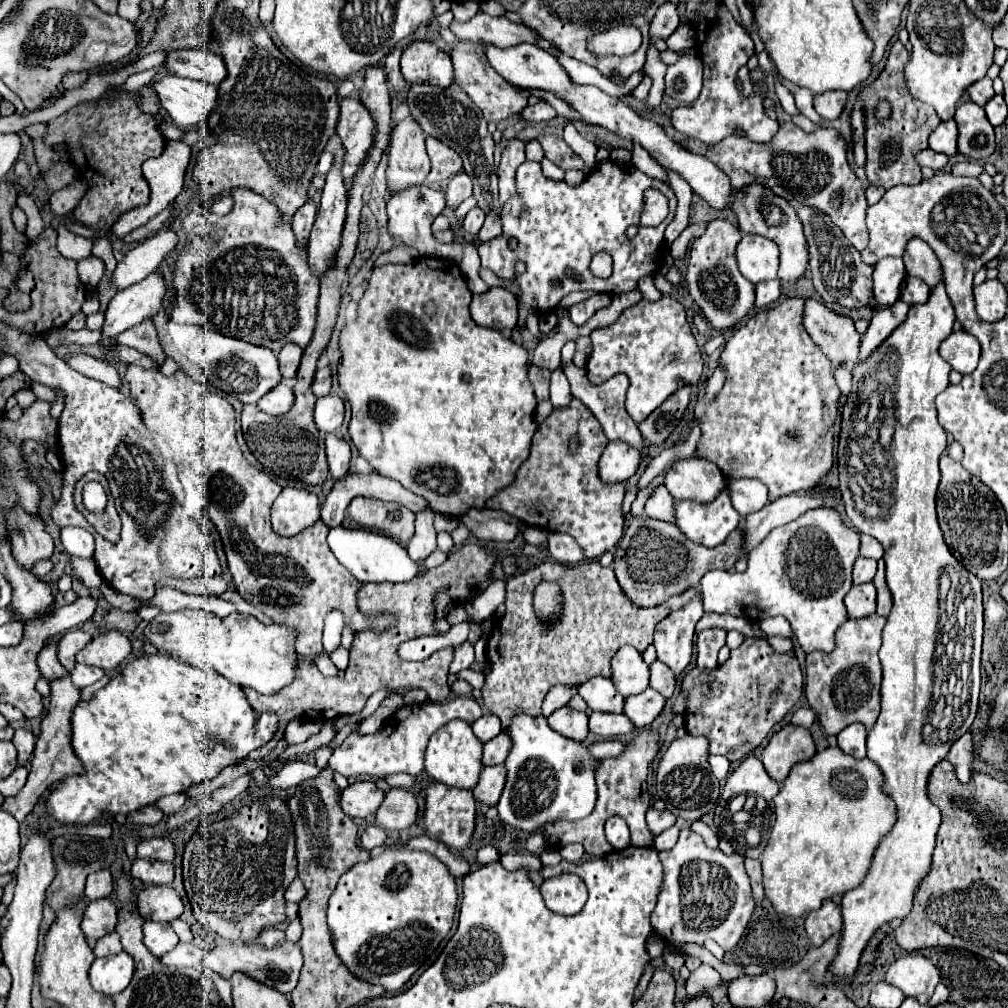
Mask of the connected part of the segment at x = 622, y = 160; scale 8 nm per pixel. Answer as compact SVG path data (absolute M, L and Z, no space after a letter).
M615 148L615 150L611 150L611 160L619 166L629 166L631 164L631 152L625 148Z

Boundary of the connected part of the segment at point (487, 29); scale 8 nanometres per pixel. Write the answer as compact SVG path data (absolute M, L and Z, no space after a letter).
M479 12L477 16L473 16L467 22L451 22L451 32L459 38L459 40L467 40L471 44L491 44L497 48L509 48L521 42L535 42L537 32L527 28L527 26L519 26L513 24L507 18L495 18L489 16L485 12Z

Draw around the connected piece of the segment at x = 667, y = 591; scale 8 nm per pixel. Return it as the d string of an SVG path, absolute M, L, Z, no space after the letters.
M633 518L627 522L619 540L613 570L631 602L647 608L663 604L669 596L681 594L687 588L697 588L703 574L709 570L731 570L739 558L739 552L743 552L741 526L735 528L725 544L717 548L703 548L687 540L687 536L683 536L675 524L653 518Z

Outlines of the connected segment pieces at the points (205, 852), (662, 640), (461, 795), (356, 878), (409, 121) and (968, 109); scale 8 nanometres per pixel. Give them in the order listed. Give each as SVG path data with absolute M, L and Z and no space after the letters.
M263 796L245 804L223 820L201 822L183 852L183 884L197 922L231 942L251 942L261 934L261 930L287 920L283 892L295 876L295 826L291 824L287 802L277 796Z
M701 598L691 600L683 608L671 612L655 628L653 646L657 650L657 660L667 664L675 676L679 676L691 662L695 624L703 616Z
M433 782L427 790L427 798L425 798L425 814L421 818L421 824L427 832L427 836L445 842L447 846L453 848L465 848L471 840L473 828L475 828L475 800L473 794L469 790L461 790L461 788L449 788L445 784Z
M387 848L367 862L347 870L335 892L329 898L327 922L333 934L333 944L343 964L369 984L381 984L387 992L401 990L409 978L425 964L449 934L457 908L457 884L449 868L429 852L409 848Z
M407 116L403 122L395 126L391 136L387 168L389 196L425 184L429 168L431 164L425 152L425 136L419 124L411 116Z
M965 102L955 112L955 122L959 126L959 152L985 160L995 152L995 130L989 124L985 110L975 102Z

